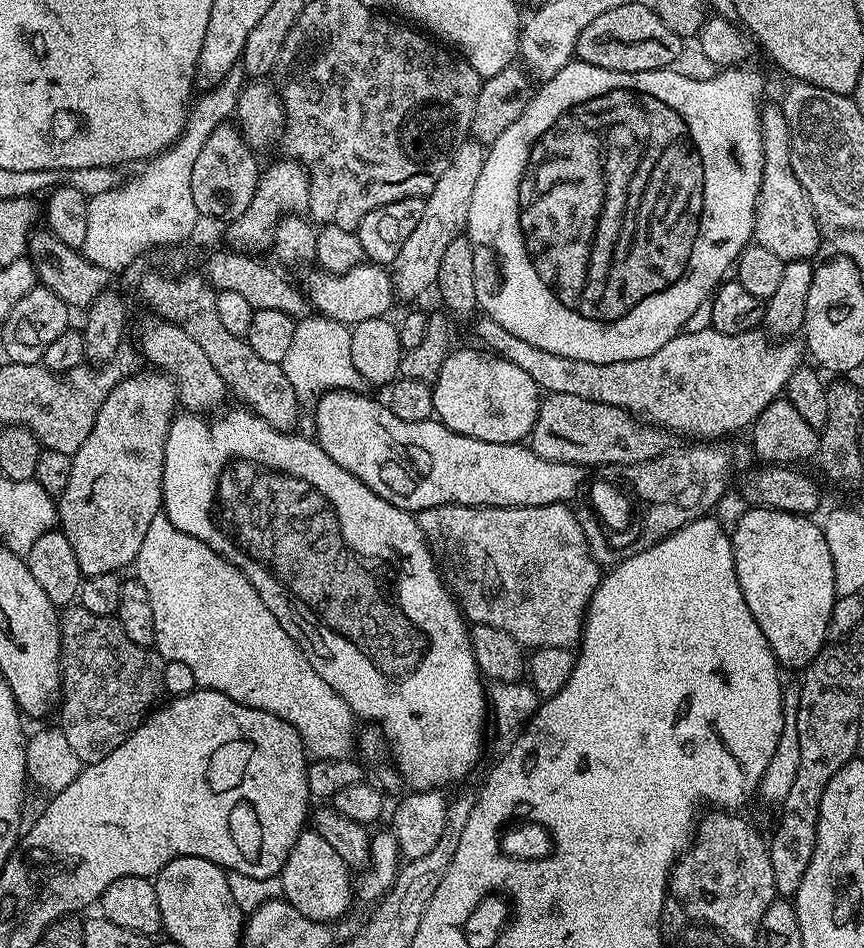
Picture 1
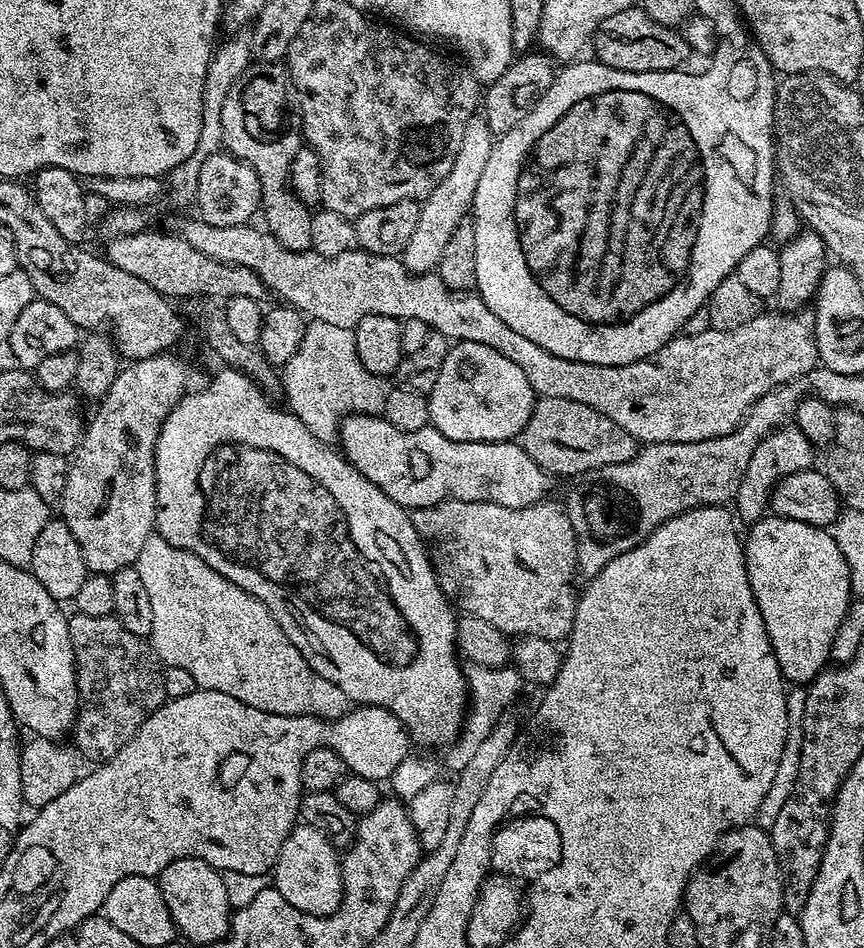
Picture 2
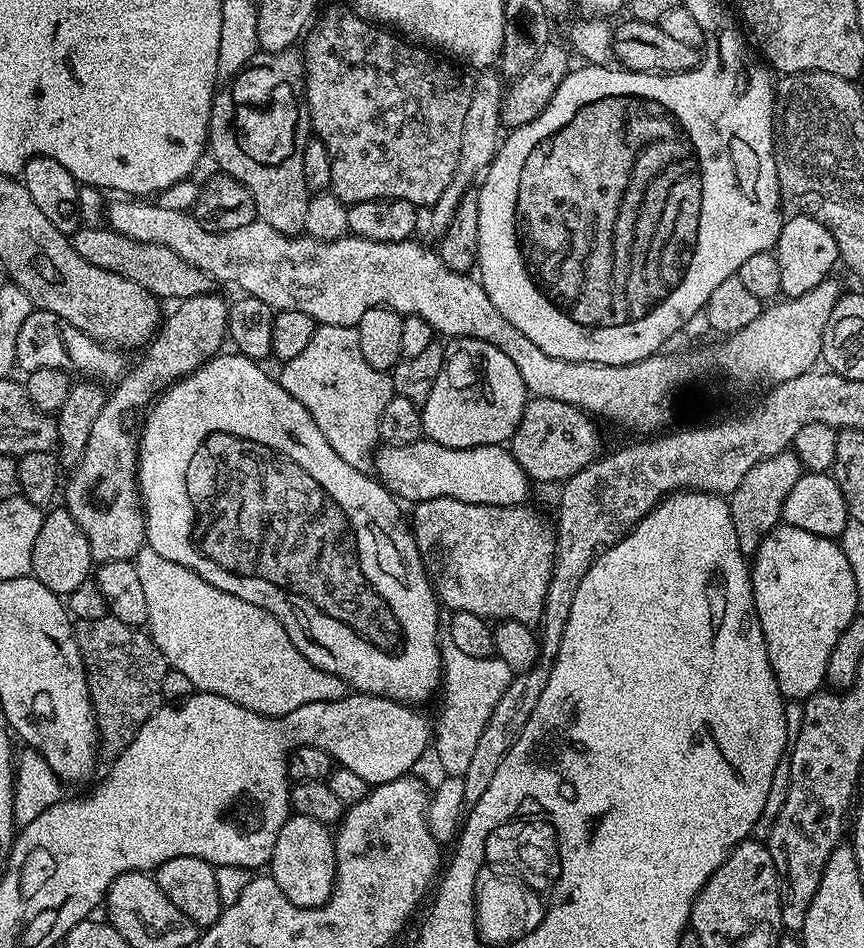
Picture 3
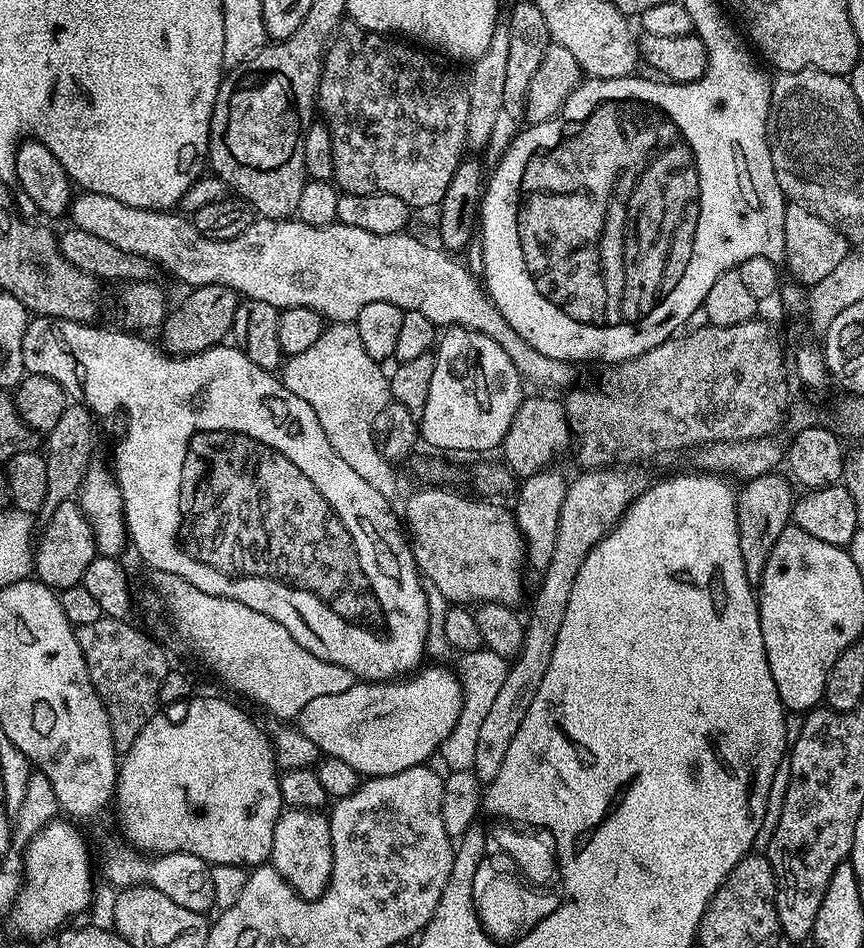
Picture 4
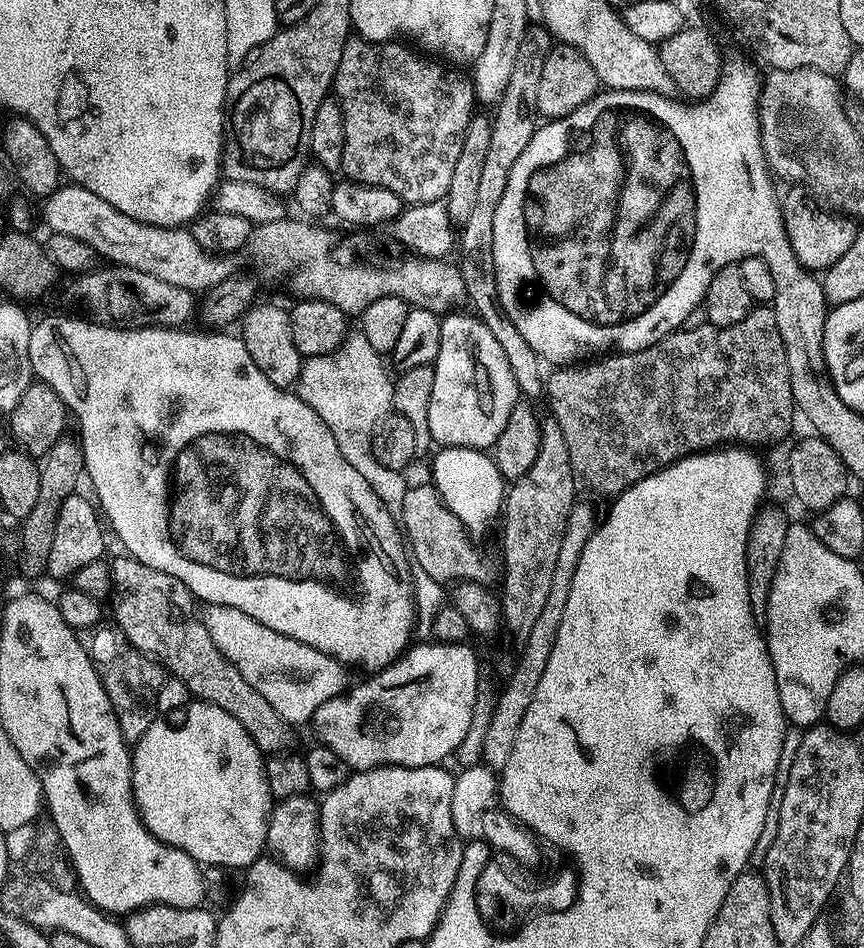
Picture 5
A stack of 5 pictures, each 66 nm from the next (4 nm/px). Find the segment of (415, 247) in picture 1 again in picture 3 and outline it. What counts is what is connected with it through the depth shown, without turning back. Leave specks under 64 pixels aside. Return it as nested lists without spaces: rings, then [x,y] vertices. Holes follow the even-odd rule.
[[[484,70],[479,73],[480,76],[471,85],[472,97],[470,106],[466,109],[466,118],[462,125],[462,150],[458,154],[458,166],[450,186],[442,190],[436,204],[431,205],[432,224],[436,230],[443,230],[454,218],[454,210],[458,210],[458,202],[464,196],[464,193],[473,187],[472,179],[479,177],[487,168],[492,165],[492,160],[496,157],[496,151],[499,150],[502,143],[502,125],[500,122],[500,106],[504,100],[505,85],[500,84],[501,77],[495,71]]]

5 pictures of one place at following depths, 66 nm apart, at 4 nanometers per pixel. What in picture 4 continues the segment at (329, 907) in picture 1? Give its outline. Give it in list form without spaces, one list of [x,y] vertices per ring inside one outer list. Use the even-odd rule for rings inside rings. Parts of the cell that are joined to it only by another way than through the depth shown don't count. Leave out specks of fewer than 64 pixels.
[[[288,808],[281,811],[274,826],[270,864],[299,896],[317,900],[328,888],[332,877],[332,847],[327,815],[310,808]]]

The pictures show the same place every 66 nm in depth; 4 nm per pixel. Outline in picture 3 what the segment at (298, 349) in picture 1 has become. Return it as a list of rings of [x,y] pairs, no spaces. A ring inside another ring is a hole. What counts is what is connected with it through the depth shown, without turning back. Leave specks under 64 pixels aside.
[[[317,324],[314,338],[296,357],[283,361],[281,368],[284,369],[278,373],[280,385],[310,410],[318,430],[334,446],[334,454],[342,462],[350,462],[354,470],[371,473],[374,449],[380,440],[382,410],[386,410],[394,389],[389,373],[374,370],[366,362],[355,327]]]

